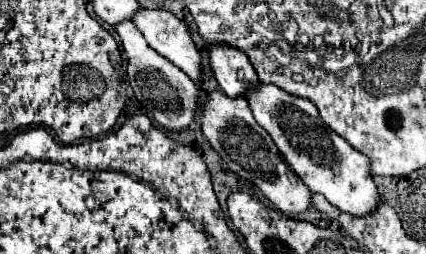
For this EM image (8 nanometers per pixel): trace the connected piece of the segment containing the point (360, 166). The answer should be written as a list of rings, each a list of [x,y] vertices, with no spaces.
[[[275,85],[255,87],[253,93],[247,95],[247,101],[257,123],[271,135],[273,143],[287,159],[291,169],[305,181],[305,185],[313,193],[321,193],[331,205],[355,217],[375,213],[381,197],[377,193],[377,185],[373,183],[369,157],[353,149],[335,131],[325,127],[323,133],[323,121],[311,101],[303,97],[291,97],[289,93],[275,89]]]

